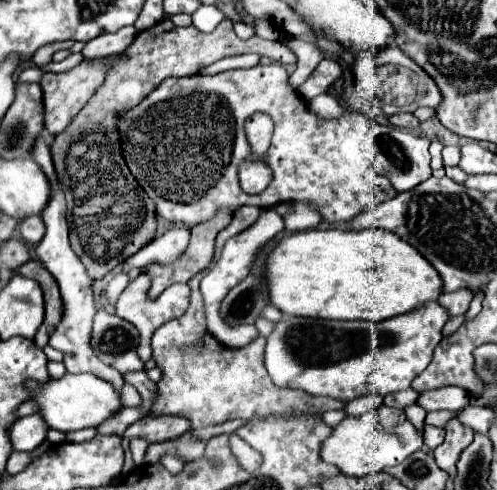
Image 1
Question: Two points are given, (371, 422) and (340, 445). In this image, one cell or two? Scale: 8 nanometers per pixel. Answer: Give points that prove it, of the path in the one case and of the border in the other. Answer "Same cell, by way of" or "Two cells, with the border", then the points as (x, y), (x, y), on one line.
Same cell, by way of (358, 441)

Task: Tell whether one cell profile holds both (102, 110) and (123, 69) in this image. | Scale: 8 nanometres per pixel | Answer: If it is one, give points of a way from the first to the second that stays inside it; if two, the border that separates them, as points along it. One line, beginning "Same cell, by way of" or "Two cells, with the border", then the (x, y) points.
Same cell, by way of (108, 89)

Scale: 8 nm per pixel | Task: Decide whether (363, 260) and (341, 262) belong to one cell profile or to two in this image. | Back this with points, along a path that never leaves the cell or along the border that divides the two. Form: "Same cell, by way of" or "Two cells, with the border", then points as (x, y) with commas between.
Same cell, by way of (352, 261)

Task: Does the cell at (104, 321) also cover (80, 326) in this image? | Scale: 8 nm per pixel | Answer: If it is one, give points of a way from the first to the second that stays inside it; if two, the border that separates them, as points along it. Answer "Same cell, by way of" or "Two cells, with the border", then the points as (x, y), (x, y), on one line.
Two cells, with the border (98, 306), (95, 319), (92, 321), (90, 339), (92, 351), (101, 362), (112, 366), (123, 375)

